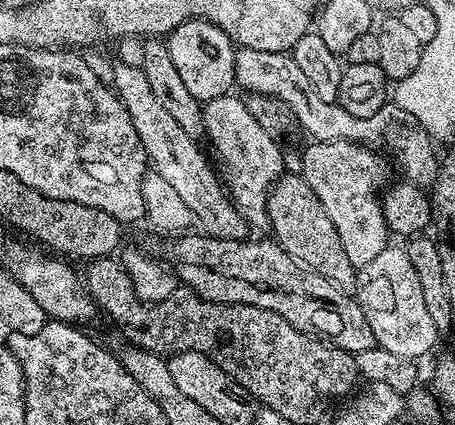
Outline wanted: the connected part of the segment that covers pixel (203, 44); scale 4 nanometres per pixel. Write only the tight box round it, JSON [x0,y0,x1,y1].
[166,21,236,103]

